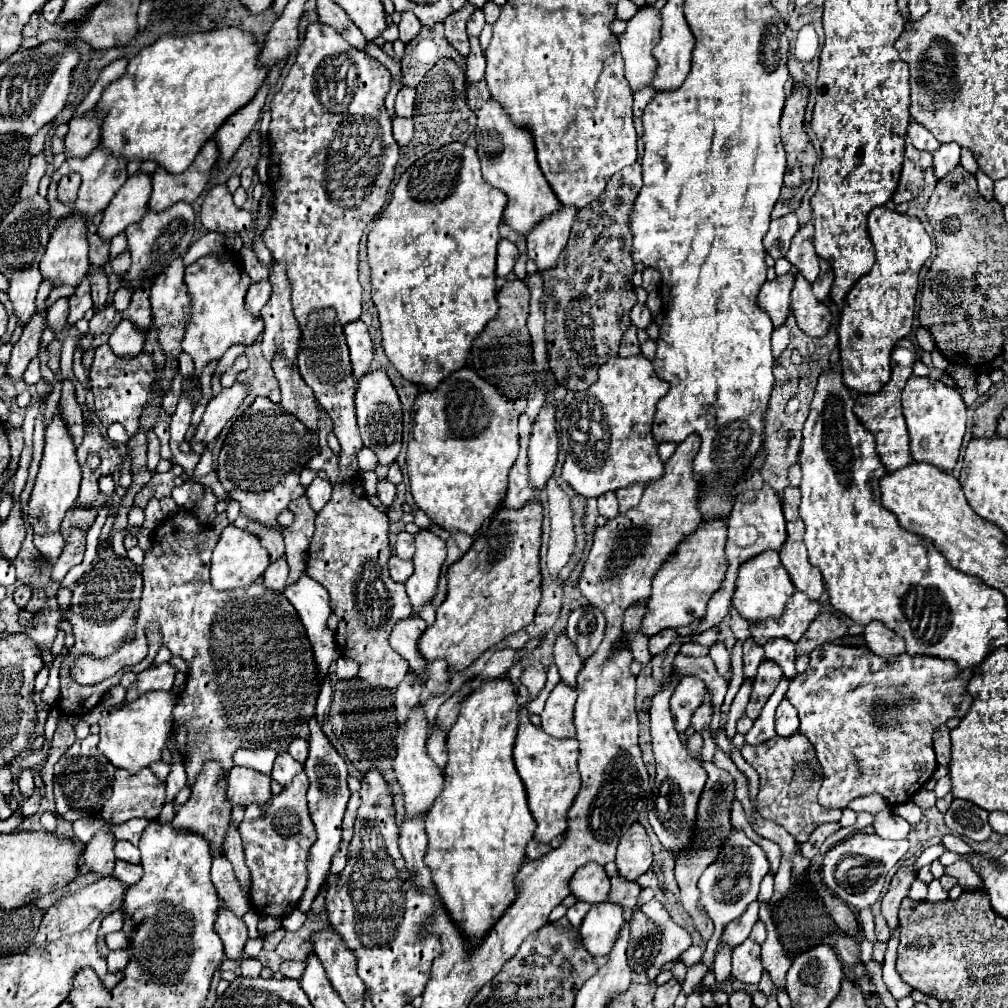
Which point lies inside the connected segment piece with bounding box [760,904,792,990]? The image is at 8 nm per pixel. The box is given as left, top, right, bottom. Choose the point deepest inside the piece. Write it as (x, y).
(776, 963)

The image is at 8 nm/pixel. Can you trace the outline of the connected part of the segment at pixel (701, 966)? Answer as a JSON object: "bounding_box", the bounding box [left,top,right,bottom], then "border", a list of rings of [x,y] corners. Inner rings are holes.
{"bounding_box":[684,960,712,994],"border":[[[702,960],[696,962],[694,966],[690,966],[690,968],[688,968],[688,974],[686,974],[686,982],[684,982],[684,992],[690,994],[690,990],[692,990],[696,984],[700,984],[702,978],[704,978],[710,970],[712,970],[712,968],[710,968],[708,964],[704,964]]]}

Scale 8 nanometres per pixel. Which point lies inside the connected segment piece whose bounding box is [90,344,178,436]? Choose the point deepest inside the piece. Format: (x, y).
(122, 388)

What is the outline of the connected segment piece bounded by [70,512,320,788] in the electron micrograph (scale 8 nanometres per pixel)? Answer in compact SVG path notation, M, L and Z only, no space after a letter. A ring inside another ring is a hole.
M176 512L166 518L156 530L150 550L142 564L144 592L140 598L140 610L136 618L134 640L126 642L116 654L106 658L80 656L70 666L70 676L82 686L94 686L114 676L124 666L134 666L148 652L144 626L160 622L164 646L186 660L188 664L188 686L182 692L174 710L174 738L176 748L182 756L182 764L188 774L188 788L192 788L200 766L208 760L218 760L228 772L234 762L232 754L238 748L272 748L284 752L294 738L308 740L308 720L314 712L320 682L316 678L316 664L312 646L308 644L304 626L294 606L284 598L282 592L274 592L264 584L250 584L248 588L214 590L210 584L210 554L218 542L218 534L208 524L200 524L192 512Z

